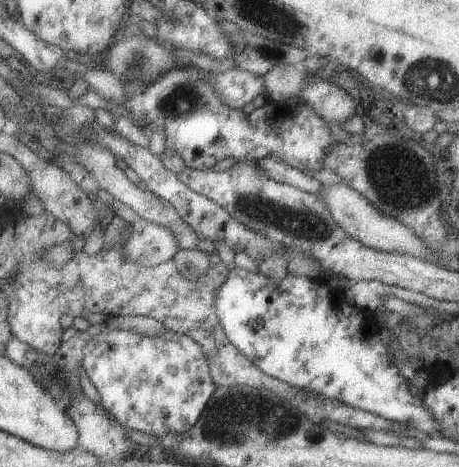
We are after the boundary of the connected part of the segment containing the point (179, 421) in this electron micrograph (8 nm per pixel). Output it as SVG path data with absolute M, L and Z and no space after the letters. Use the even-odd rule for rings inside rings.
M102 331L84 345L82 369L98 391L104 411L110 417L116 417L116 423L124 425L124 429L138 429L146 435L150 433L156 439L162 439L170 431L182 435L192 429L204 411L204 405L216 391L204 349L190 337L172 331L166 331L160 337L144 337L128 331Z

